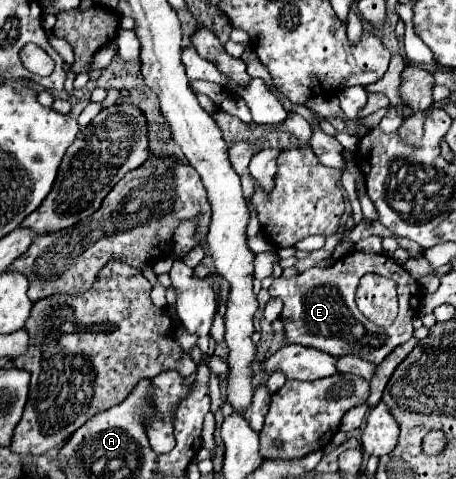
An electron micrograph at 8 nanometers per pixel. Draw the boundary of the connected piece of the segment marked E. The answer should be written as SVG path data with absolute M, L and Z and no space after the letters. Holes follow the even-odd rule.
M350 252L344 258L340 258L336 264L328 268L310 268L308 280L318 280L310 288L308 294L296 298L296 304L284 304L282 310L282 324L286 332L288 344L302 344L302 346L314 346L318 350L324 350L334 356L362 356L368 362L380 364L398 344L404 344L406 340L412 338L414 328L412 328L412 318L416 314L416 308L420 308L422 294L416 284L416 280L400 266L392 256L386 254L366 254L366 252ZM368 274L388 274L388 278L396 280L398 284L398 294L400 294L400 312L394 320L392 326L388 328L378 328L368 318L358 312L358 306L354 302L354 292L356 292L356 282Z

